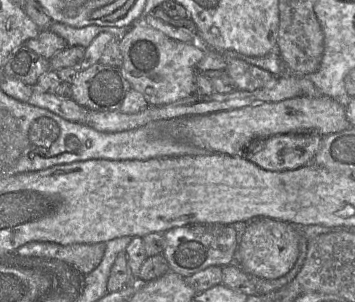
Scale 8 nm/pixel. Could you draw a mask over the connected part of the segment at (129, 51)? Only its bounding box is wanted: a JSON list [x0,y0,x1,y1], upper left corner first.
[118,23,205,105]

